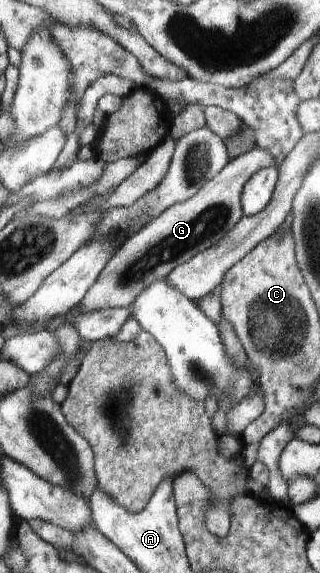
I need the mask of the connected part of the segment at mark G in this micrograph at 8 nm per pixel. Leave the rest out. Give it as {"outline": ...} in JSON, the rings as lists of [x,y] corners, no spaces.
{"outline":[[[255,147],[253,150],[239,155],[234,159],[230,159],[228,163],[215,175],[209,182],[205,182],[201,188],[191,198],[178,202],[164,209],[159,216],[156,216],[148,222],[146,226],[142,226],[132,235],[127,237],[117,252],[113,254],[113,258],[105,264],[103,272],[99,272],[97,280],[93,282],[93,286],[89,288],[87,294],[83,296],[83,300],[76,306],[71,306],[68,311],[73,308],[83,310],[83,312],[93,312],[93,310],[109,309],[109,308],[130,308],[135,302],[135,298],[149,288],[149,284],[165,280],[173,268],[189,262],[193,256],[214,247],[217,242],[225,238],[227,232],[231,232],[236,228],[237,222],[244,216],[241,210],[241,194],[243,188],[247,184],[247,180],[253,178],[253,174],[257,174],[261,168],[274,168],[275,160],[271,152],[265,152],[260,148]]]}

